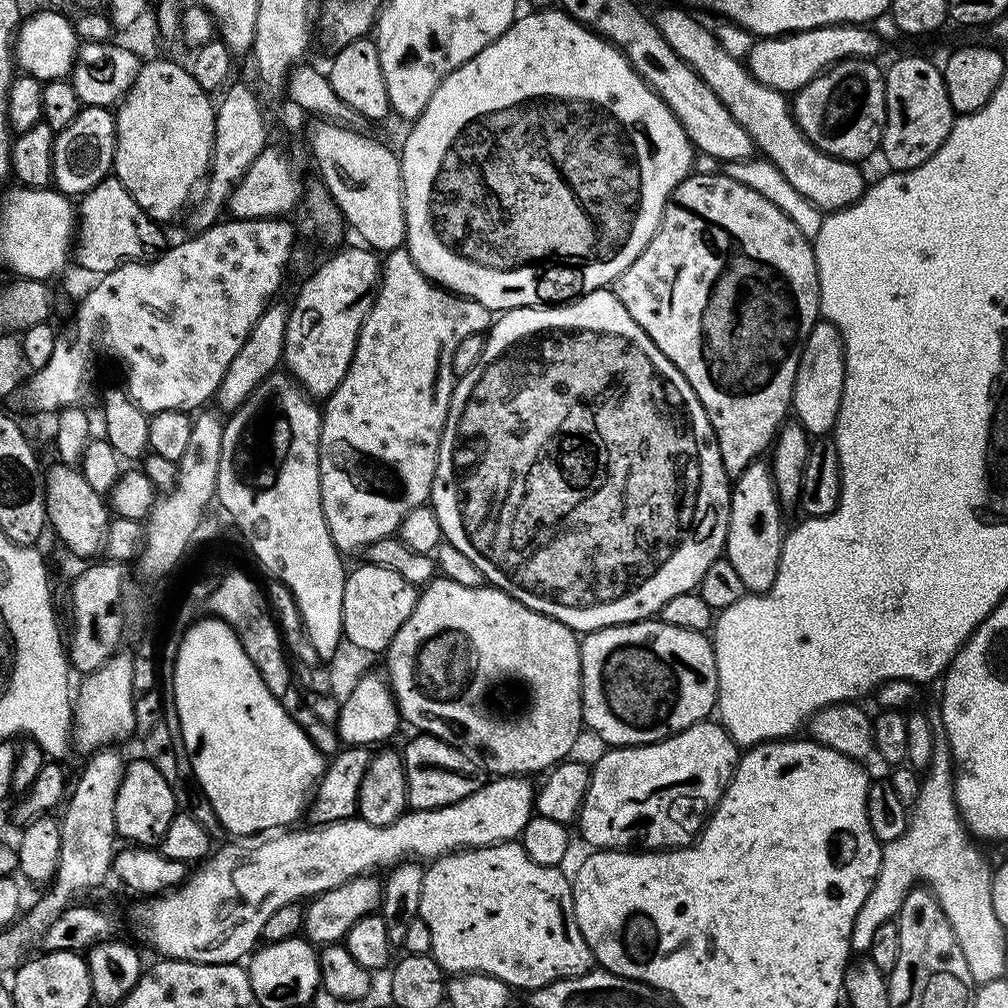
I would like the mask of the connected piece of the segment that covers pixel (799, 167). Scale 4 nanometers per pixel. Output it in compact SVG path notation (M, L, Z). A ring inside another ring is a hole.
M674 6L660 8L653 11L652 17L656 29L666 38L670 48L717 94L722 104L733 114L734 120L750 134L755 149L778 166L794 190L798 190L824 212L852 207L861 199L866 191L866 183L863 174L857 169L859 167L851 161L828 156L810 143L801 134L785 93L762 86L750 75L743 61L722 50L710 28L704 28L686 11Z

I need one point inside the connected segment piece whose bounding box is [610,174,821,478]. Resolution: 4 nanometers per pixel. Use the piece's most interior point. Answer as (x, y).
(728, 289)

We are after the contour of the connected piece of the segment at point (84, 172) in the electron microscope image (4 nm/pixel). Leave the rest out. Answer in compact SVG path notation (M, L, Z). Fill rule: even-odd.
M81 107L80 113L60 132L52 147L52 184L69 198L83 197L98 182L109 179L116 154L116 118L109 109Z

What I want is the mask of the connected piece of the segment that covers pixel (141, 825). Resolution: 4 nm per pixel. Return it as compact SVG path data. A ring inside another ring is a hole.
M148 759L127 761L124 777L118 786L118 798L114 798L114 822L121 841L132 846L155 845L166 834L166 826L176 817L178 805L168 782Z

